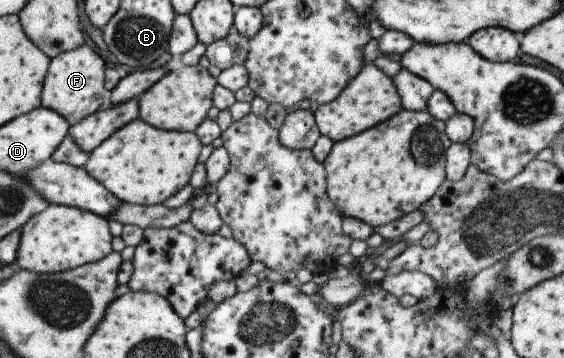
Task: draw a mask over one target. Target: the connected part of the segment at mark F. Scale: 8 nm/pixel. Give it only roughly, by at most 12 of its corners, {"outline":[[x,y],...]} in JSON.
{"outline":[[90,43],[50,59],[41,106],[69,126],[106,105]]}

